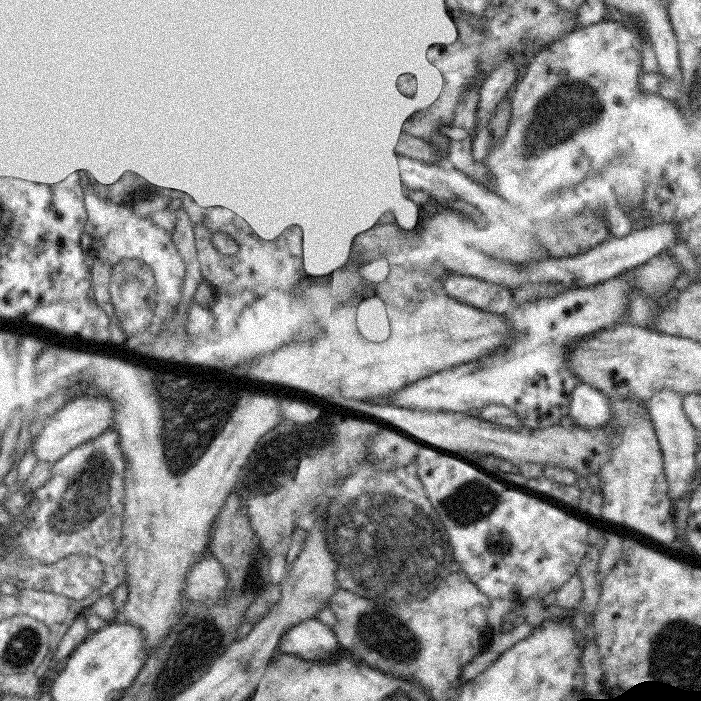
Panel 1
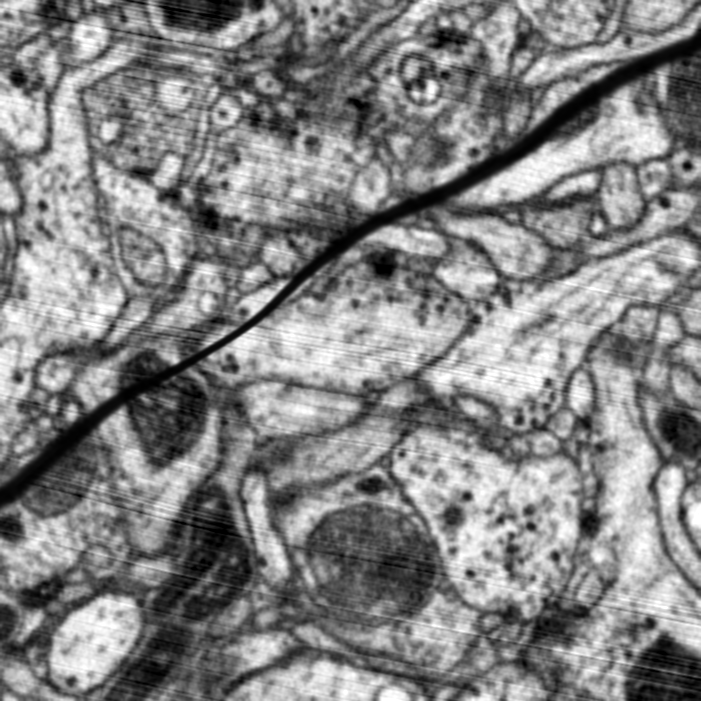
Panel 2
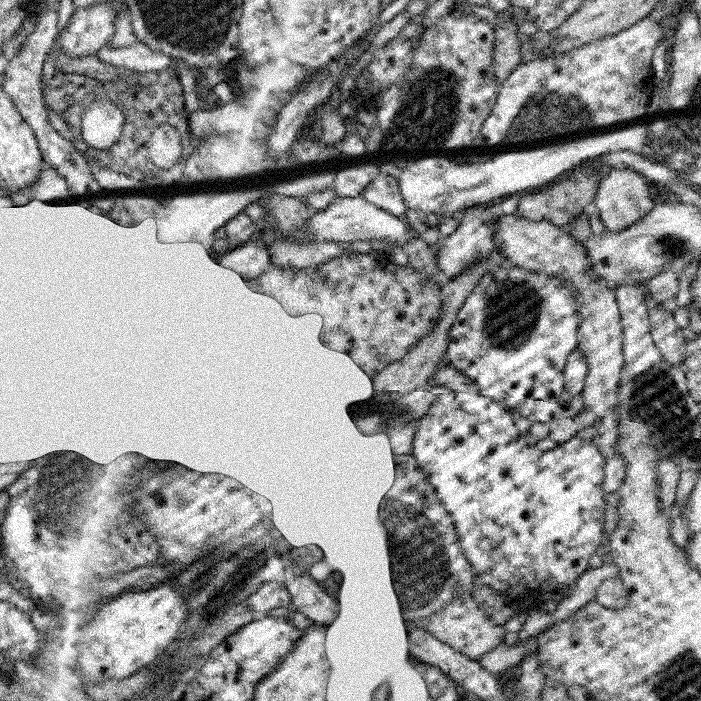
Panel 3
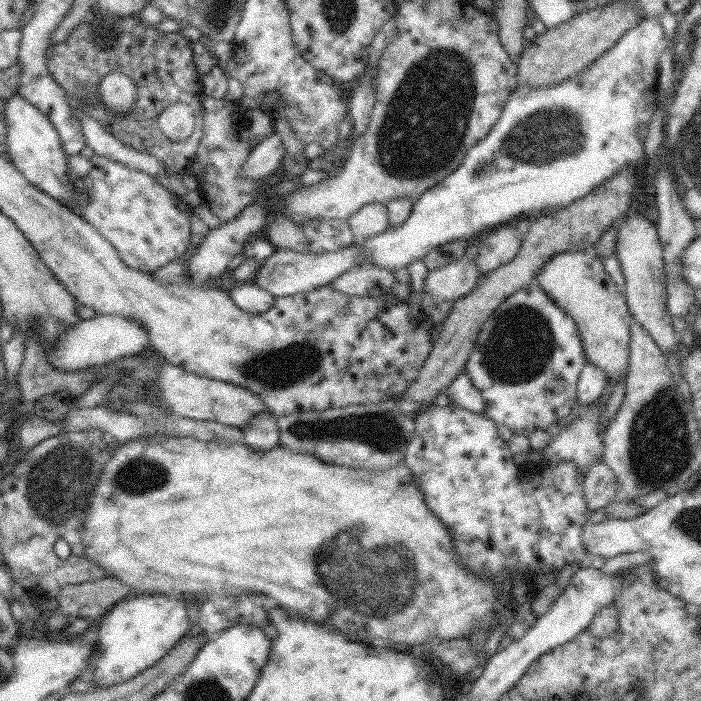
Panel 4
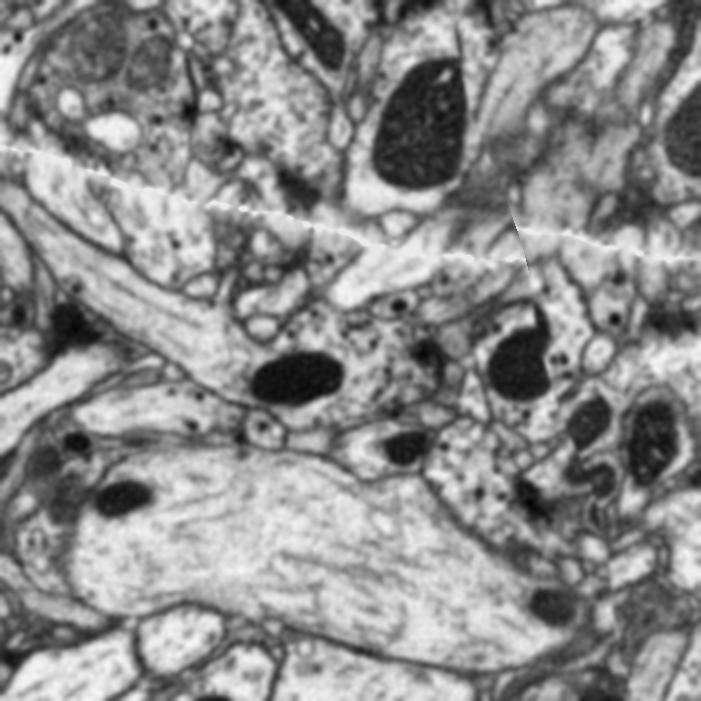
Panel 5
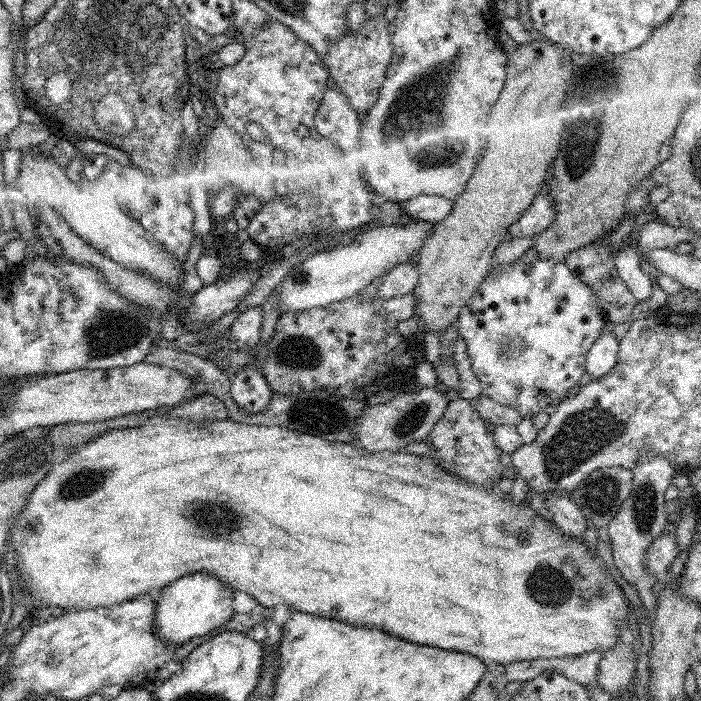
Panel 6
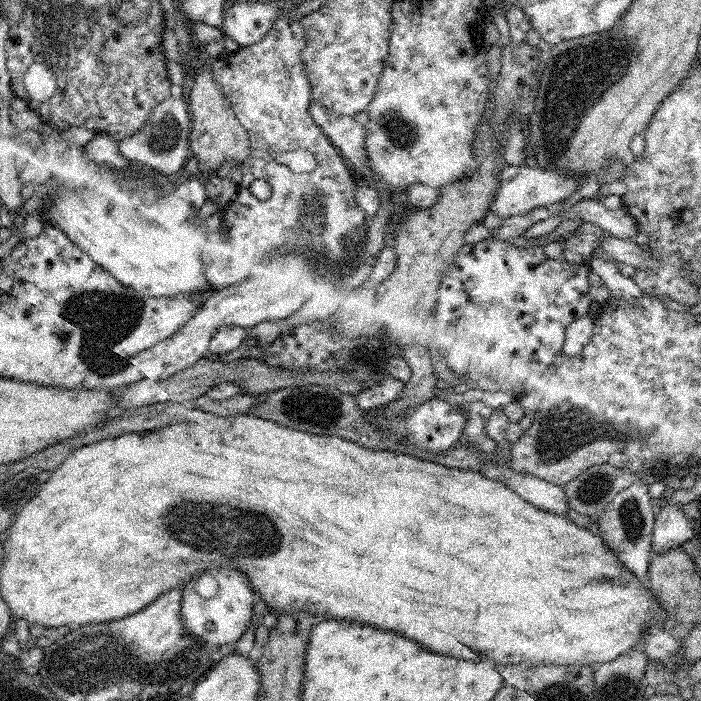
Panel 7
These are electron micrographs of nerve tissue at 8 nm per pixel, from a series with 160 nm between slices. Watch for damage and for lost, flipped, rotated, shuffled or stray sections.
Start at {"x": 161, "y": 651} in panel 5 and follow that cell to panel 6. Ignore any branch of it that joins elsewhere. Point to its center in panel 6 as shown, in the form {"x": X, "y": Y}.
{"x": 198, "y": 604}

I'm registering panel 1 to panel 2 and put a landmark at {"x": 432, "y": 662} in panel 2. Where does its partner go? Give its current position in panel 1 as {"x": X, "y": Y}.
{"x": 445, "y": 649}

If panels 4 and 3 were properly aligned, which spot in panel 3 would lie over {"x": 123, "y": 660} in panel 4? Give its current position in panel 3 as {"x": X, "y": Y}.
{"x": 138, "y": 646}

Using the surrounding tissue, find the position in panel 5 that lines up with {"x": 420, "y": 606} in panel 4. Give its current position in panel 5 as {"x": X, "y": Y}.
{"x": 433, "y": 624}

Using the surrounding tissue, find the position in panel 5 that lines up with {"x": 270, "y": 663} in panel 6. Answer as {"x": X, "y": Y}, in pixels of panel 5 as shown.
{"x": 276, "y": 682}

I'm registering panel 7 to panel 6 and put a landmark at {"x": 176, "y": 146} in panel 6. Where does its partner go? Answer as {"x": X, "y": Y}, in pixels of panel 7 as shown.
{"x": 164, "y": 134}

